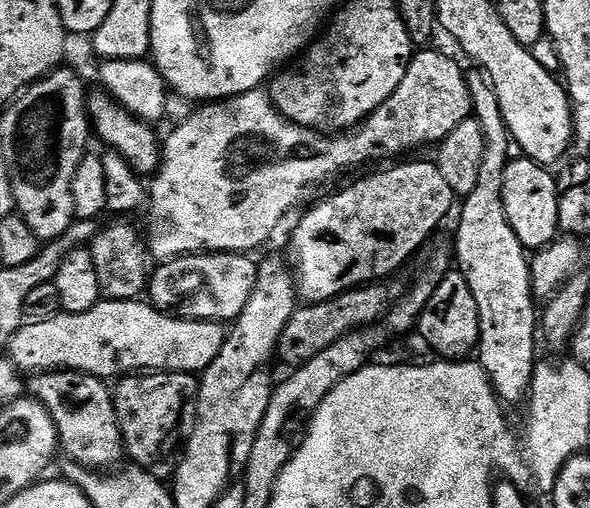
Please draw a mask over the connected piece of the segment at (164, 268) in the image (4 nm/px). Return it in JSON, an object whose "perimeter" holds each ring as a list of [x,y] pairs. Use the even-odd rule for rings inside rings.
{"perimeter":[[[209,251],[189,253],[176,259],[161,262],[151,272],[146,288],[151,302],[161,309],[167,309],[182,319],[210,319],[215,323],[227,324],[235,321],[246,309],[250,293],[254,293],[257,260],[235,251]]]}

